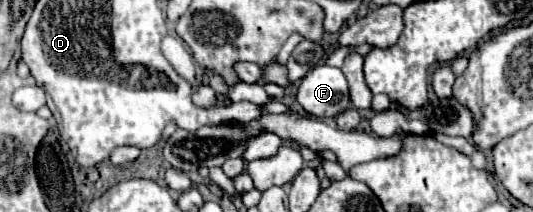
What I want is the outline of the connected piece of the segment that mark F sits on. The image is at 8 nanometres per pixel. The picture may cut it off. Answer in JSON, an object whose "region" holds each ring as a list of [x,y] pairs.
{"region":[[[319,65],[301,79],[295,99],[309,115],[335,117],[349,107],[347,79],[337,67]]]}

